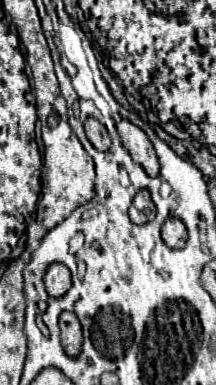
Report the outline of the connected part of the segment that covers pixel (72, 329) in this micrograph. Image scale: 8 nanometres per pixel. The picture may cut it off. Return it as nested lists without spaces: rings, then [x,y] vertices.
[[[74,312],[60,314],[60,330],[62,330],[62,346],[70,358],[76,358],[82,348],[82,326]]]

